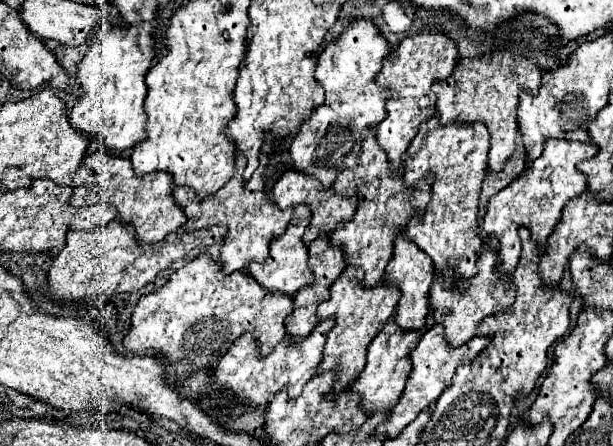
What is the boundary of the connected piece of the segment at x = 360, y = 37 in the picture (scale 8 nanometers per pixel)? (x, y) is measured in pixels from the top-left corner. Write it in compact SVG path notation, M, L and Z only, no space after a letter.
M355 20L333 44L327 44L317 58L315 70L315 80L325 90L325 102L315 108L313 116L301 126L291 142L289 156L293 170L309 174L325 188L331 188L337 174L347 168L347 158L359 156L367 132L385 118L387 92L375 82L375 76L387 54L389 44L371 20Z

